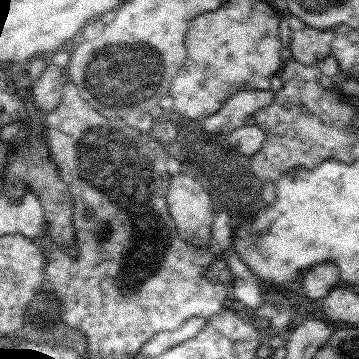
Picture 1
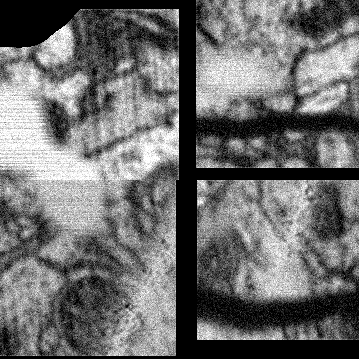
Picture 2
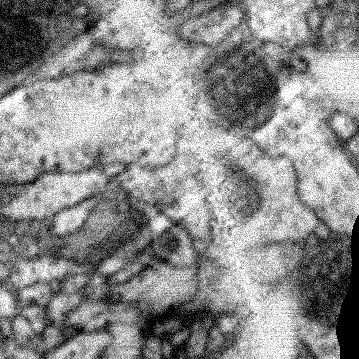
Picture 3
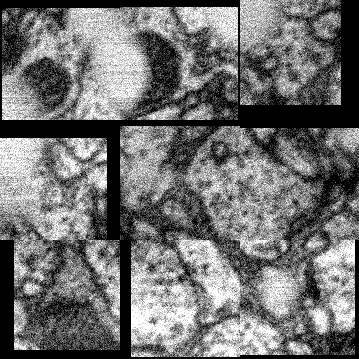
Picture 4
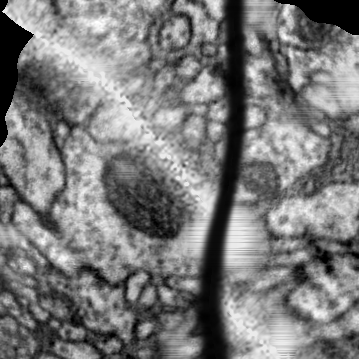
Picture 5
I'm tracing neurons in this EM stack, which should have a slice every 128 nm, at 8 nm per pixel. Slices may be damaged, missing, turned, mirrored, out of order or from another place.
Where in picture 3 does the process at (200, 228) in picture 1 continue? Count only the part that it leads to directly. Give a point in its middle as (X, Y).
(52, 192)

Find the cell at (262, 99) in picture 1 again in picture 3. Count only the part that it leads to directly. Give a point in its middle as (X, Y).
(172, 189)

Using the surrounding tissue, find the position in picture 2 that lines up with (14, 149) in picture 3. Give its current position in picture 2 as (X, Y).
(255, 38)

